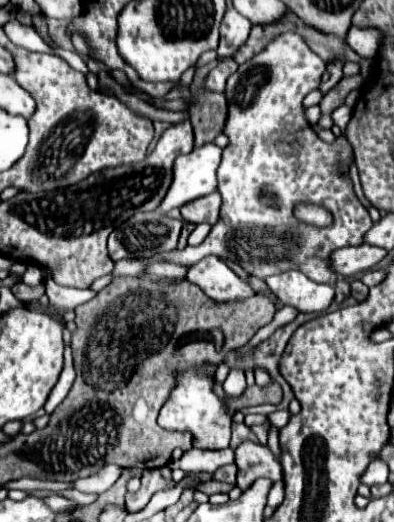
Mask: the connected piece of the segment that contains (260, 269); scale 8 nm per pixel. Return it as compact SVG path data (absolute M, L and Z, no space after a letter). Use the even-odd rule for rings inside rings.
M293 31L281 33L281 35L279 35L277 39L273 39L261 53L257 53L257 55L255 55L253 59L249 59L247 63L239 65L239 69L227 79L227 93L225 93L227 99L229 99L229 119L227 119L227 123L225 123L225 131L223 131L223 133L229 137L231 143L229 143L227 149L223 149L223 161L221 161L221 165L219 165L219 169L217 169L219 193L221 193L221 197L223 197L221 221L219 221L221 225L213 225L211 233L207 235L207 239L205 239L201 245L197 245L197 247L187 245L185 249L165 251L165 253L155 255L155 257L149 259L147 263L153 263L153 261L167 261L167 263L177 263L177 265L193 267L193 265L199 263L203 257L207 257L207 255L217 255L219 259L231 259L231 261L239 263L239 265L241 265L245 271L249 271L253 277L261 277L261 279L273 275L273 273L283 273L283 271L295 269L295 271L305 273L309 279L313 279L313 281L317 281L317 283L335 283L337 275L333 275L333 271L329 271L329 267L325 267L325 259L329 259L329 251L335 251L335 249L347 247L347 245L361 245L361 243L363 243L363 235L365 235L365 231L373 225L373 221L371 221L367 209L359 203L359 199L357 199L357 195L355 195L355 191L353 191L351 181L339 177L339 175L337 175L337 169L335 169L337 163L343 163L345 167L349 167L349 163L351 163L353 151L351 151L351 145L349 145L347 139L341 135L337 137L331 145L329 145L329 143L319 143L319 139L307 139L307 119L305 119L305 109L303 109L301 101L303 101L303 97L305 97L309 91L313 91L313 89L319 87L319 81L321 81L323 71L325 71L323 59L321 59L319 55L315 55L315 53L309 49L309 45L305 43L305 39L303 39L301 35L297 35L297 33L293 33ZM297 201L313 201L313 203L317 203L317 205L323 205L325 209L329 209L329 211L333 213L335 223L333 223L331 227L327 227L327 229L315 229L315 227L297 223L295 217L291 215L291 211L293 211L293 207L295 207Z

